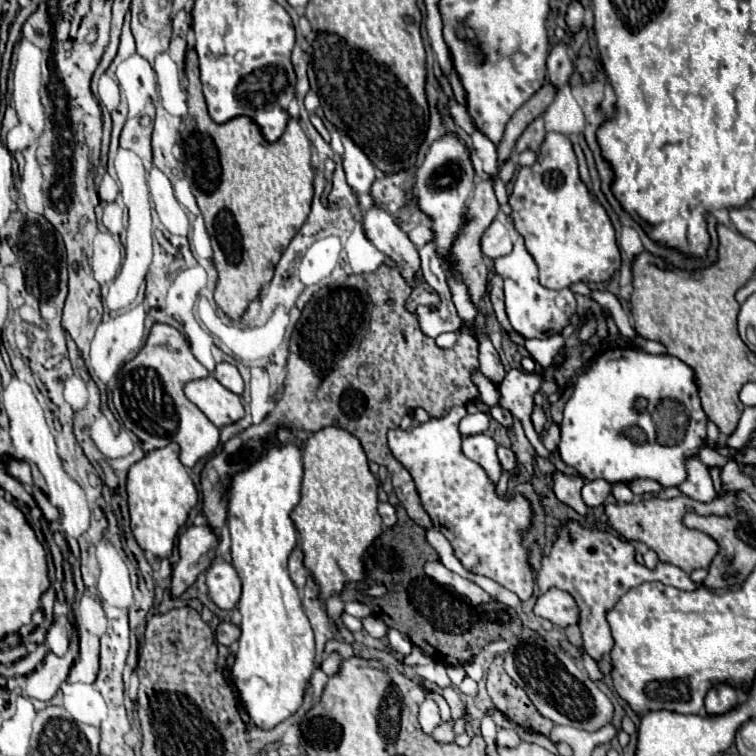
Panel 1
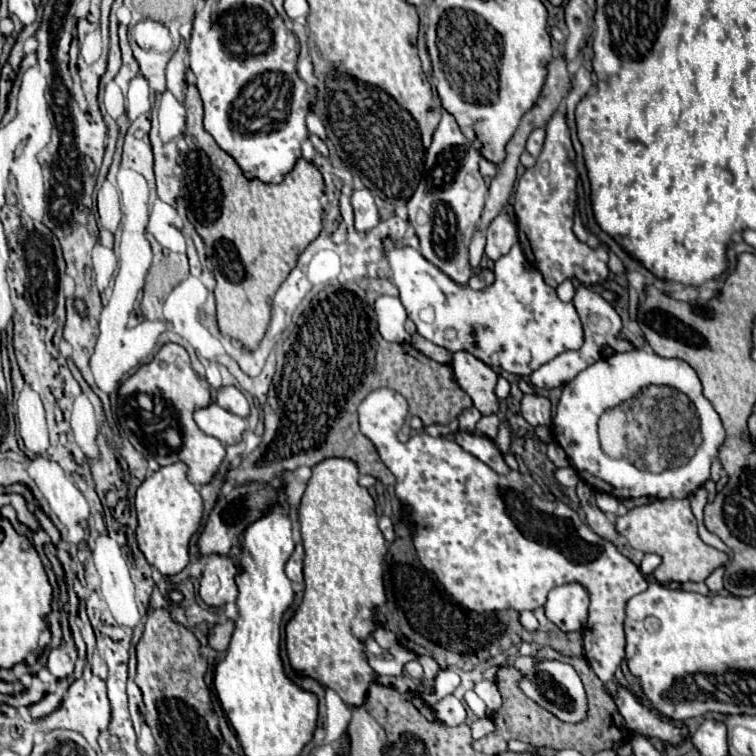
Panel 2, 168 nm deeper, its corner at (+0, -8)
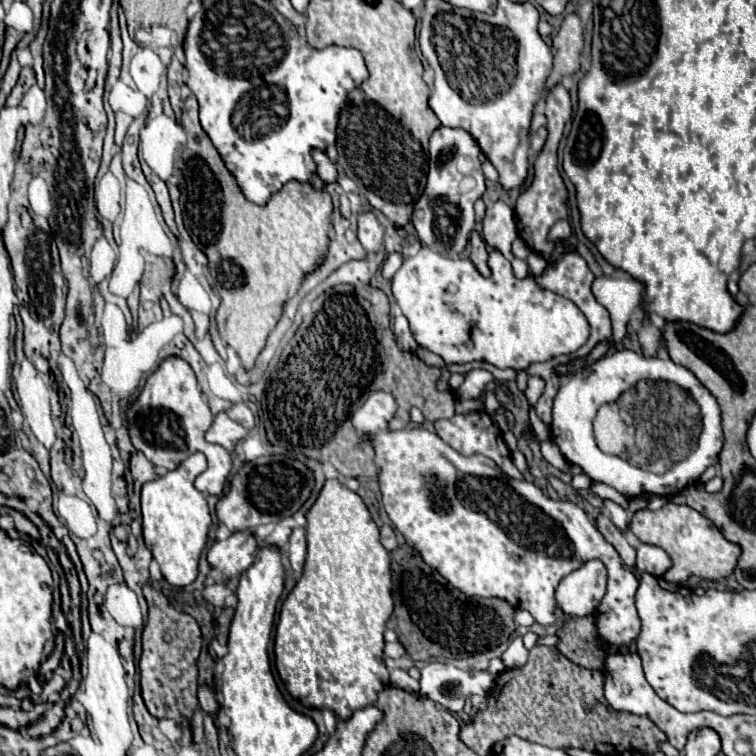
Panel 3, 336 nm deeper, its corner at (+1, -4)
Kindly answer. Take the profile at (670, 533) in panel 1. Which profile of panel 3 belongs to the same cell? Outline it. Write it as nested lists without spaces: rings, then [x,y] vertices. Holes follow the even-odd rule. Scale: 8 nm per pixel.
[[[664,504],[660,510],[640,510],[634,514],[634,520],[630,522],[630,532],[646,544],[654,544],[660,546],[668,552],[668,556],[672,558],[672,568],[664,574],[664,580],[672,582],[672,584],[682,584],[688,576],[696,576],[696,578],[704,578],[704,580],[720,580],[720,578],[728,578],[734,568],[736,562],[740,558],[742,548],[734,542],[728,542],[722,532],[712,524],[712,520],[708,520],[706,516],[702,516],[700,512],[696,512],[690,506],[678,506],[678,504]]]

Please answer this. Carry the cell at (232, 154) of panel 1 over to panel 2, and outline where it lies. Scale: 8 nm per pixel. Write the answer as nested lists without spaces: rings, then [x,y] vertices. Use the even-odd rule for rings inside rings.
[[[195,84],[187,88],[185,108],[187,152],[183,154],[183,192],[189,204],[187,216],[205,242],[213,276],[217,278],[219,330],[241,340],[245,348],[255,350],[267,330],[277,288],[289,276],[299,252],[321,230],[321,172],[313,162],[301,158],[281,184],[249,180],[233,156],[219,148],[213,136],[205,132],[203,104]]]

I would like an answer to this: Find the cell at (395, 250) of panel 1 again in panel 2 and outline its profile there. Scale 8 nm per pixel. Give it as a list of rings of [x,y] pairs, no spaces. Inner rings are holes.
[[[391,236],[381,238],[383,254],[389,262],[389,272],[393,284],[399,288],[399,300],[403,302],[407,316],[415,322],[417,332],[431,340],[433,344],[445,346],[451,352],[467,350],[481,358],[489,366],[499,366],[511,374],[529,376],[533,370],[537,370],[541,364],[549,362],[557,354],[565,350],[577,350],[583,344],[583,328],[577,316],[575,306],[569,302],[561,302],[559,296],[551,286],[547,286],[541,278],[541,274],[529,266],[525,260],[525,254],[521,250],[521,244],[517,242],[511,252],[494,263],[493,273],[495,284],[487,286],[487,290],[477,292],[469,286],[459,286],[451,278],[447,278],[441,270],[437,270],[431,262],[427,262],[419,250],[409,248],[393,240]]]

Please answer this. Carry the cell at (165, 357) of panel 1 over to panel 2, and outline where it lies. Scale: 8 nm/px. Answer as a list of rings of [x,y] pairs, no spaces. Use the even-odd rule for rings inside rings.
[[[173,342],[163,344],[151,362],[143,364],[121,384],[117,400],[119,426],[145,458],[155,458],[161,466],[177,460],[185,462],[189,468],[189,482],[195,486],[207,484],[215,476],[221,460],[225,458],[225,446],[217,438],[201,432],[193,420],[193,410],[207,406],[211,402],[211,394],[207,384],[191,368],[183,346]]]

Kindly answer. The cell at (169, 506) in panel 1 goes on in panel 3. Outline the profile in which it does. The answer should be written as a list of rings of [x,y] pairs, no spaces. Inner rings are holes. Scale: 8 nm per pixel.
[[[196,452],[176,470],[142,486],[142,518],[146,546],[150,548],[154,560],[160,564],[164,578],[176,588],[184,588],[196,580],[198,560],[206,546],[208,530],[212,526],[206,496],[194,488],[194,478],[204,470],[206,458],[204,454]]]

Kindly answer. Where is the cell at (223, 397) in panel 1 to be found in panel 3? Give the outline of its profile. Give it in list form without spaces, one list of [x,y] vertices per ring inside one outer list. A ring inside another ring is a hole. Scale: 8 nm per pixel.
[[[220,412],[220,414],[214,418],[210,430],[206,432],[206,440],[208,440],[208,442],[220,444],[220,446],[226,448],[228,452],[234,452],[236,444],[238,444],[240,440],[244,440],[246,436],[248,436],[248,430],[246,430],[244,426],[236,424],[234,420],[230,420],[230,418],[226,416],[226,412]]]

